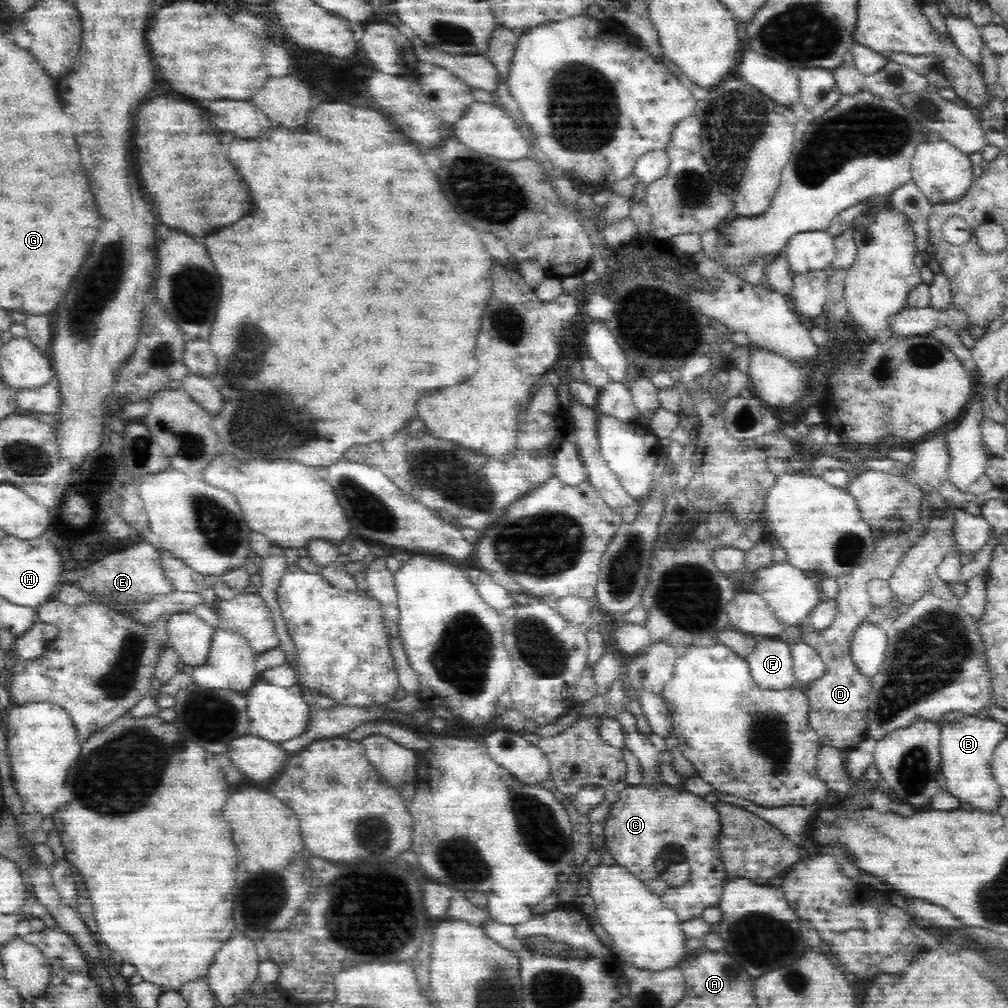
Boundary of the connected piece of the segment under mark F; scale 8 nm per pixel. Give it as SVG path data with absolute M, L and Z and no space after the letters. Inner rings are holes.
M766 640L758 642L745 659L756 684L764 689L797 689L803 686L795 673L794 655L790 642Z

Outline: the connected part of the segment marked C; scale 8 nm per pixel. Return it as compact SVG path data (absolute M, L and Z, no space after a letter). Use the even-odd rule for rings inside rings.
M628 786L620 793L620 800L613 804L605 822L604 843L618 864L629 868L656 895L661 896L666 908L670 908L680 922L693 920L702 915L706 908L717 907L721 886L725 878L718 836L721 831L718 811L703 796L689 791L662 793L650 791L648 786Z

